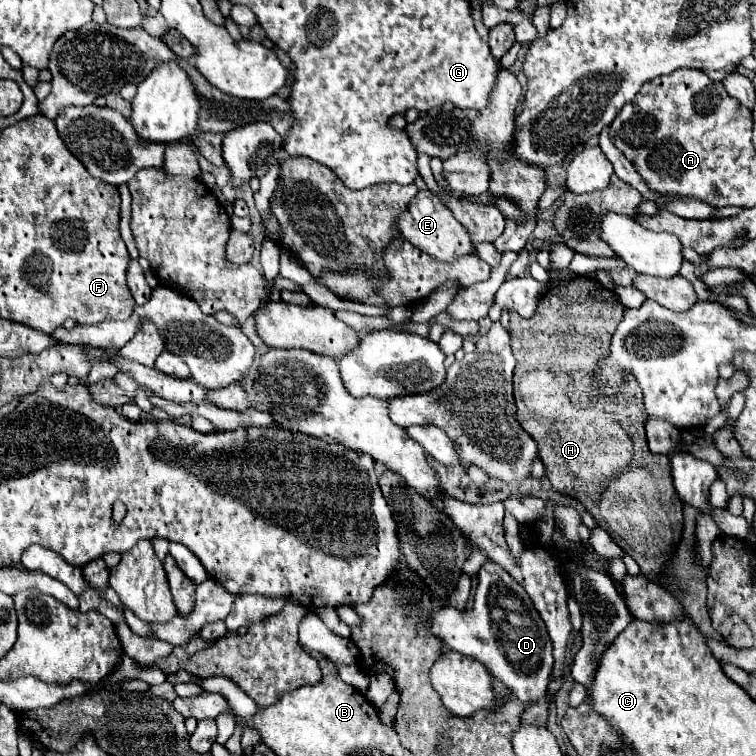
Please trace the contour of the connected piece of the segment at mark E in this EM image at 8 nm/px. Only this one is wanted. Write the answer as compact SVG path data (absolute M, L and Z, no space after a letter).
M428 189L420 191L416 195L416 199L412 199L408 213L400 215L398 227L400 227L400 233L404 239L408 239L414 247L418 247L420 251L432 255L434 259L438 259L442 263L452 263L458 257L476 253L476 247L470 239L470 233L454 219L452 211Z

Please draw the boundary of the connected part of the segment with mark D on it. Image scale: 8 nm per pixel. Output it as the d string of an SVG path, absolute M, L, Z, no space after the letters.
M486 561L478 571L474 607L466 613L446 607L436 619L432 619L432 633L436 633L450 649L478 659L494 679L506 685L514 699L526 705L520 715L522 725L546 727L550 713L548 683L554 663L552 641L524 587L516 583L508 571Z

